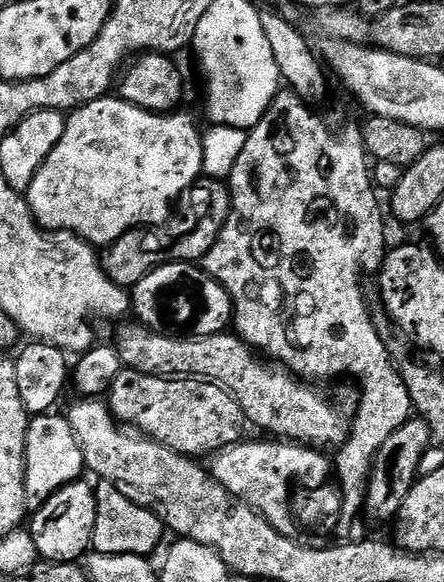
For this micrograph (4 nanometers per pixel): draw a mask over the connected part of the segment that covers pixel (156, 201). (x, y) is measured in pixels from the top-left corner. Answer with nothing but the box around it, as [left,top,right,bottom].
[25,99,203,247]

